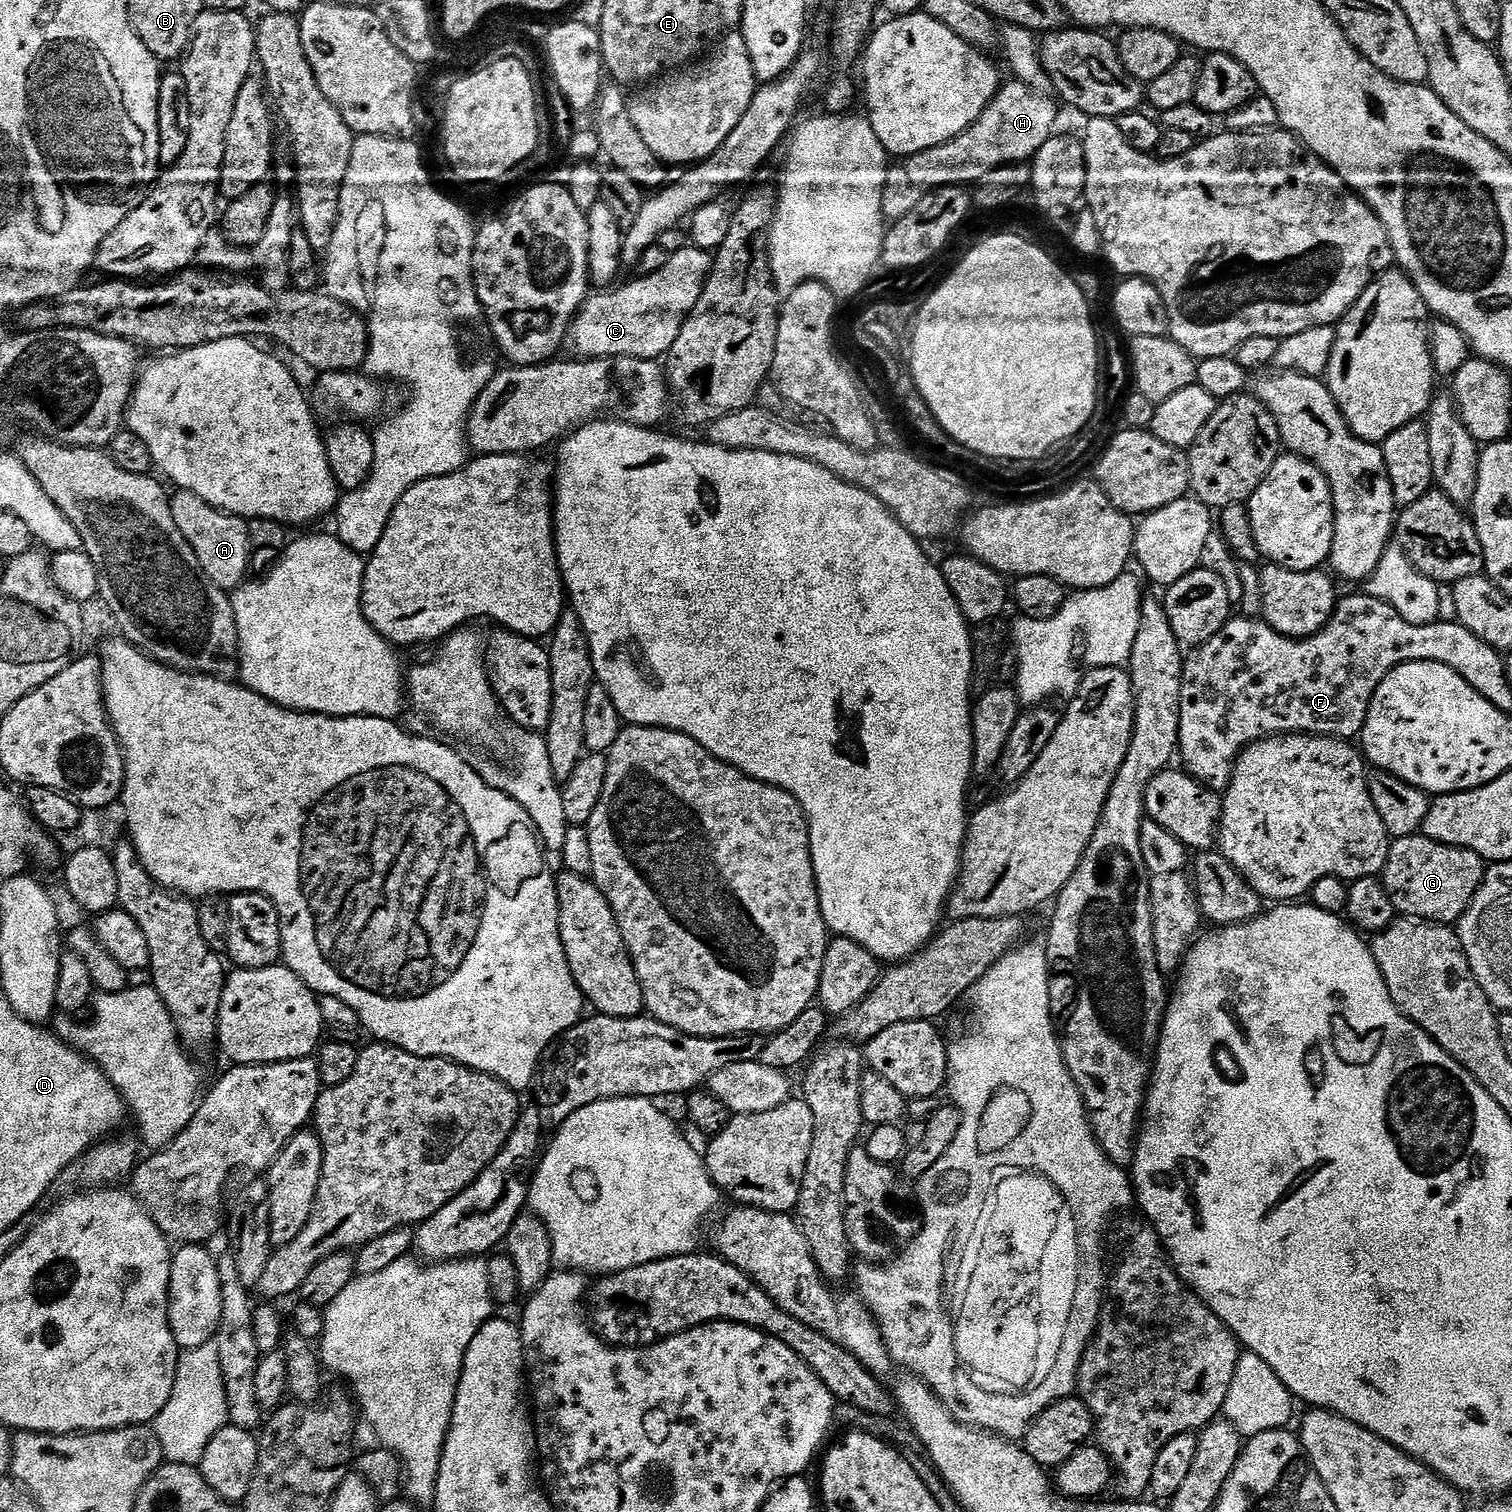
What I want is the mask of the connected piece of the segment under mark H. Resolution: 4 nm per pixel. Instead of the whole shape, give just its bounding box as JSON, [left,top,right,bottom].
[882,82,1057,222]

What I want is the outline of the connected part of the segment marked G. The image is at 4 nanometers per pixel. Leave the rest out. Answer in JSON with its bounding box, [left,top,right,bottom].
[1382,836,1486,925]

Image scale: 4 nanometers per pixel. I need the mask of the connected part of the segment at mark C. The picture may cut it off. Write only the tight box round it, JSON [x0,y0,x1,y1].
[570,246,714,360]

